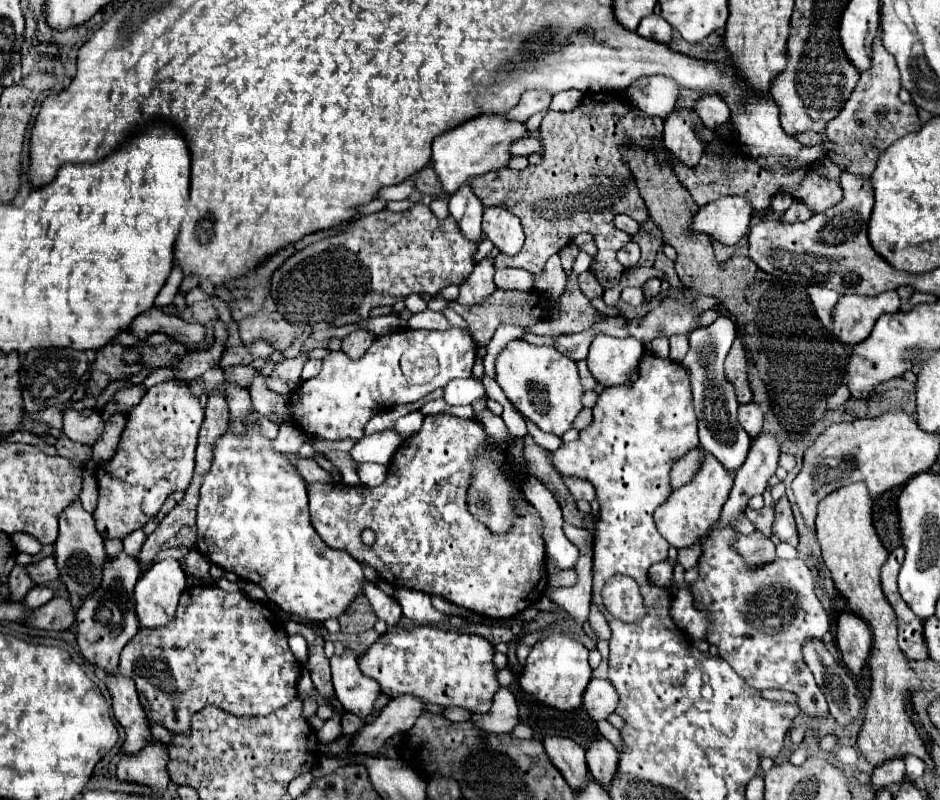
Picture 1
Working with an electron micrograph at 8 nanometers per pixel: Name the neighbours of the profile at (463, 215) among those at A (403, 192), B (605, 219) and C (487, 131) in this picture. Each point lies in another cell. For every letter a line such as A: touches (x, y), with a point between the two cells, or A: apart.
A: apart
B: touches (475, 194)
C: touches (457, 188)

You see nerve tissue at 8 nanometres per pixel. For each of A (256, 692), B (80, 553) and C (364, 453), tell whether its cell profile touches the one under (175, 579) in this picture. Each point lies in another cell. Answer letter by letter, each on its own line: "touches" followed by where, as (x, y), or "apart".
A: touches (173, 616)
B: apart
C: apart

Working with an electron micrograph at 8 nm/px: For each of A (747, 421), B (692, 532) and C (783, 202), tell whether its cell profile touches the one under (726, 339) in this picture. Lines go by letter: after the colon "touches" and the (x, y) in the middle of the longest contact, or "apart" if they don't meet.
A: touches (741, 424)
B: touches (718, 460)
C: apart

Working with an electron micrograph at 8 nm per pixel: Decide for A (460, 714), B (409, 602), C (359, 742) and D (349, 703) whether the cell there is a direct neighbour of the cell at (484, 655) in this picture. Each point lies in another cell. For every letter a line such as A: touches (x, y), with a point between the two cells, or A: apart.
A: touches (460, 706)
B: touches (399, 606)
C: touches (410, 694)
D: touches (368, 676)

